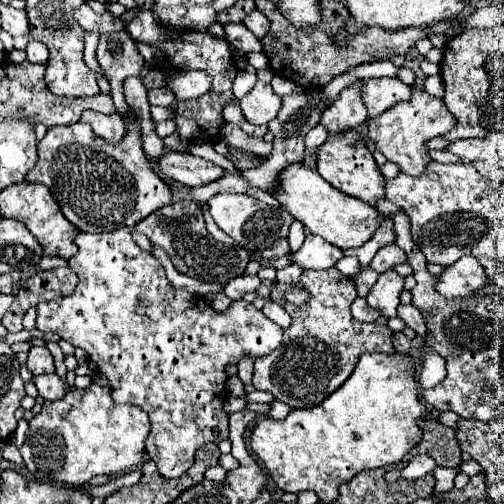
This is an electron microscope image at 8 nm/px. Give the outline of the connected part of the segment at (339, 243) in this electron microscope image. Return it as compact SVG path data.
M291 164L281 170L273 194L275 200L285 206L293 218L297 218L305 228L311 230L311 234L325 238L329 244L341 250L361 246L383 222L383 214L377 208L371 208L347 194L339 194L339 190L335 190L333 186L327 186L317 170L311 170L303 164Z

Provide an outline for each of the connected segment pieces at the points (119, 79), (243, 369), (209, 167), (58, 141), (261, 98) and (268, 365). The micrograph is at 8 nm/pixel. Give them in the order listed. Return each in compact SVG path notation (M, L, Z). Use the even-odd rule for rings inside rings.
M127 32L119 34L103 34L99 38L97 46L97 60L105 74L109 76L111 92L113 92L113 102L119 114L127 114L129 106L123 96L123 80L127 76L139 76L141 68L145 66L143 56L139 54L137 46L129 38Z
M243 356L239 362L237 362L237 368L239 368L239 378L243 380L243 384L251 384L251 370L253 370L253 358L249 356Z
M169 152L155 160L157 168L165 178L171 178L187 188L191 186L203 186L217 178L221 178L225 172L215 166L213 162L193 156L189 152Z
M129 112L123 142L107 146L87 124L51 126L39 142L39 160L27 172L27 182L41 182L51 190L63 216L83 232L113 232L119 226L133 228L159 206L171 202L169 186L153 172L141 148L137 118Z
M257 82L253 90L241 98L241 110L251 124L267 124L277 116L279 106L281 98L273 92L271 84L265 82Z
M337 268L303 270L297 288L311 292L311 300L297 308L283 300L289 284L277 282L271 288L271 300L281 304L291 316L291 326L283 332L283 342L267 356L255 358L253 386L271 392L275 400L287 402L291 408L309 408L323 402L353 374L359 356L365 352L393 354L393 332L375 322L365 324L351 316L351 304L357 298L355 282Z

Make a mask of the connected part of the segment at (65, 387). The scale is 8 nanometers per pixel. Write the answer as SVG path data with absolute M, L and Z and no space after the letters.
M41 374L35 376L33 382L43 400L59 400L71 390L71 386L65 380L61 380L57 374Z

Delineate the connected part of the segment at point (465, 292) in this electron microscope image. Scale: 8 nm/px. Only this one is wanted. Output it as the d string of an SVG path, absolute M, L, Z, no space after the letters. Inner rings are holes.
M463 256L451 264L437 282L437 290L445 298L467 298L481 292L489 284L483 266L471 258Z

